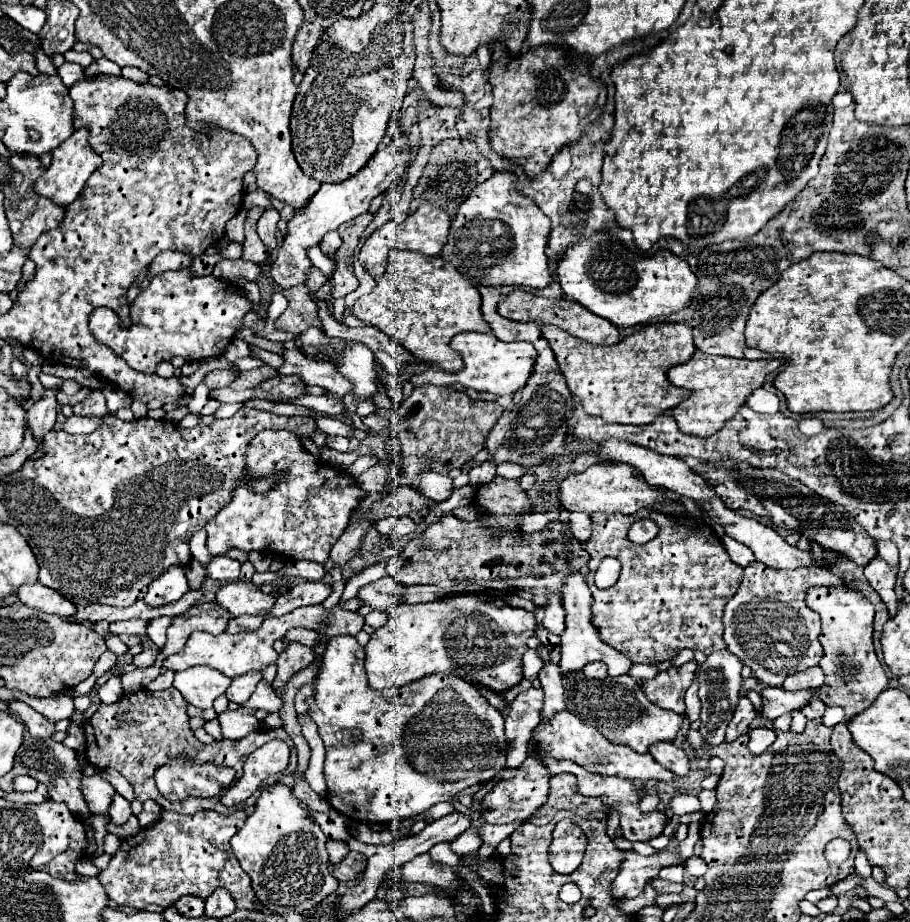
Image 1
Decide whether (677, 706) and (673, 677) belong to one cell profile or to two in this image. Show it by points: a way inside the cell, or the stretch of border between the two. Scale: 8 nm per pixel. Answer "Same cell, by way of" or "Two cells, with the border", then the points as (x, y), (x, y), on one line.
Same cell, by way of (674, 706)

